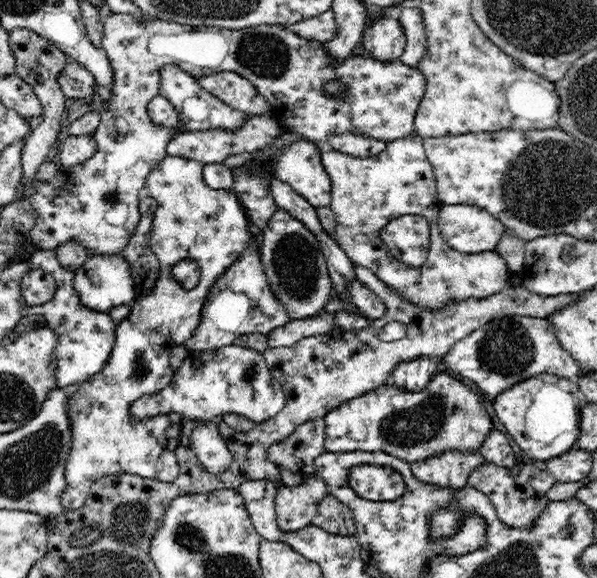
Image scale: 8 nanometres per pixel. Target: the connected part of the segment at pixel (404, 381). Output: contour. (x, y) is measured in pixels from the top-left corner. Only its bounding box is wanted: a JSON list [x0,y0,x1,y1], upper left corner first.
[391,357,438,391]

